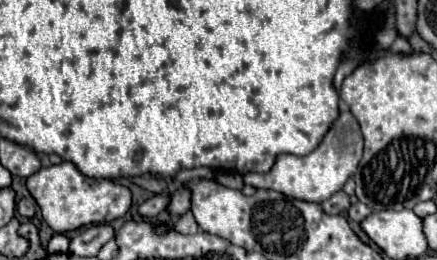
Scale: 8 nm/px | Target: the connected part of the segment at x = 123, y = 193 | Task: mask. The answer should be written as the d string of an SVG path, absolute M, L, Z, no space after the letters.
M70 161L52 165L52 167L42 167L38 173L26 179L26 187L30 195L36 199L36 203L40 205L44 221L58 233L76 231L92 223L110 223L114 219L124 217L130 209L130 189L128 187L122 187L108 179L100 179L100 181L88 179Z

